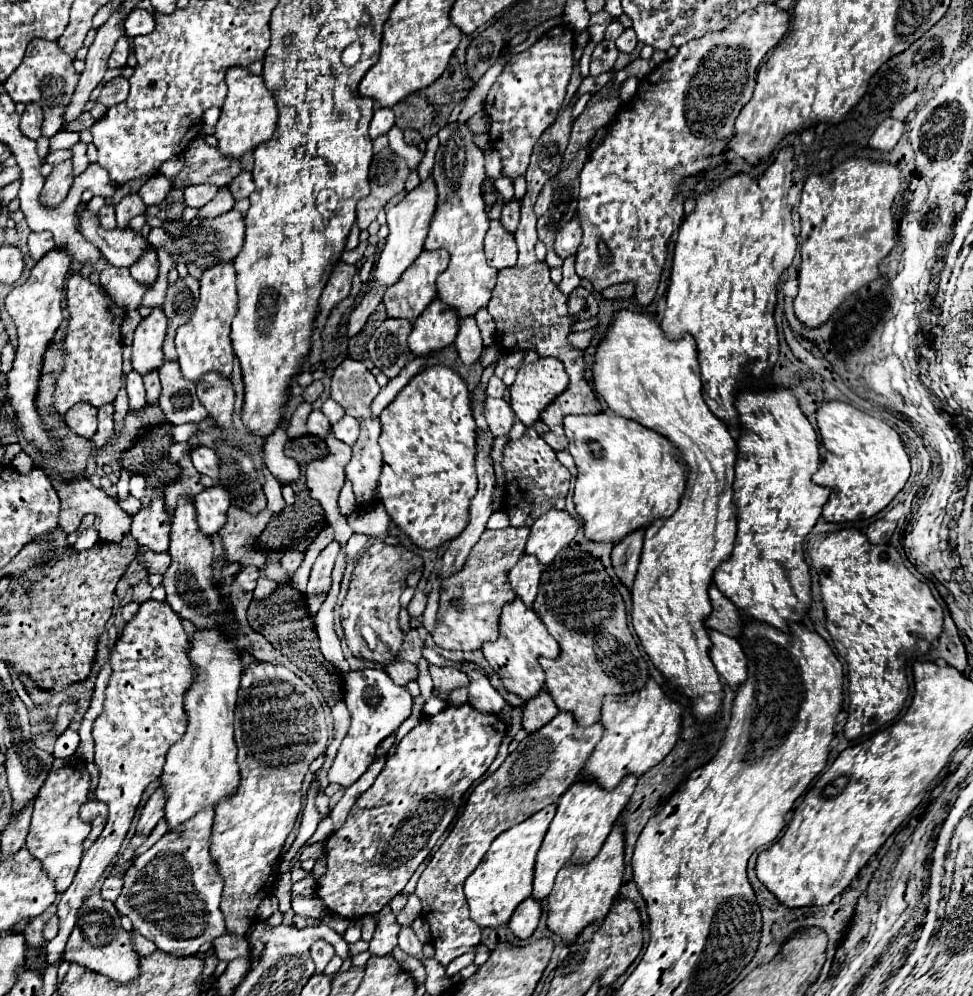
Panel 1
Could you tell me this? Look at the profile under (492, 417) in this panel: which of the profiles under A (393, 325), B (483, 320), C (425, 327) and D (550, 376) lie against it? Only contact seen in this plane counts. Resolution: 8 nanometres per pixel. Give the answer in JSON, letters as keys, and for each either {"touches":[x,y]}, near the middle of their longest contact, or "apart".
{"A":"apart","B":"apart","C":"apart","D":{"touches":[512,409]}}

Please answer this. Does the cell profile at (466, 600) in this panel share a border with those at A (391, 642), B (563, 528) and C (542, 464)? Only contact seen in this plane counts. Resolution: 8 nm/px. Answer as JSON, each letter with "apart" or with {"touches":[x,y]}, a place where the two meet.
{"A":"apart","B":{"touches":[527,539]},"C":{"touches":[519,526]}}

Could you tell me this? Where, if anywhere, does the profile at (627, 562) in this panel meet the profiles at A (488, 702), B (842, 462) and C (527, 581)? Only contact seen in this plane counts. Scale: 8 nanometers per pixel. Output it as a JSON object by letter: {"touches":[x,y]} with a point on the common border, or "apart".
{"A":"apart","B":"apart","C":"apart"}

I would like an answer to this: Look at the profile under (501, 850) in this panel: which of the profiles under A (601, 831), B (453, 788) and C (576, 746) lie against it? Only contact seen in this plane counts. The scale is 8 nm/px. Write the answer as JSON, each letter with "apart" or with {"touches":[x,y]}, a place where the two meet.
{"A":{"touches":[539,848]},"B":"apart","C":{"touches":[483,856]}}

